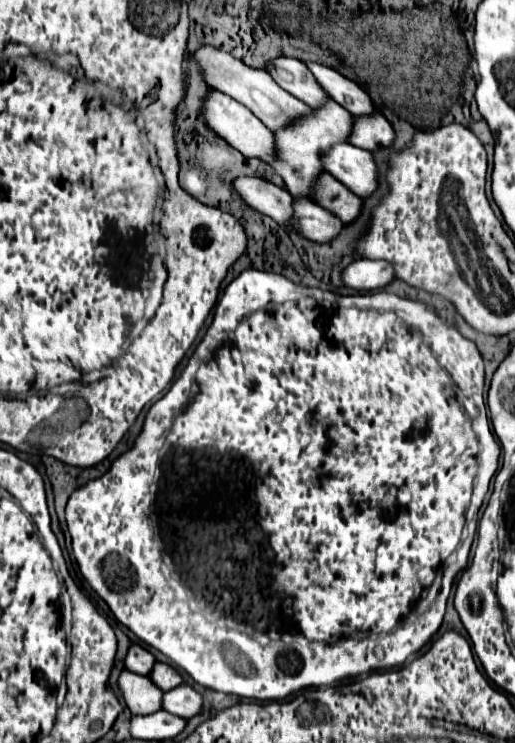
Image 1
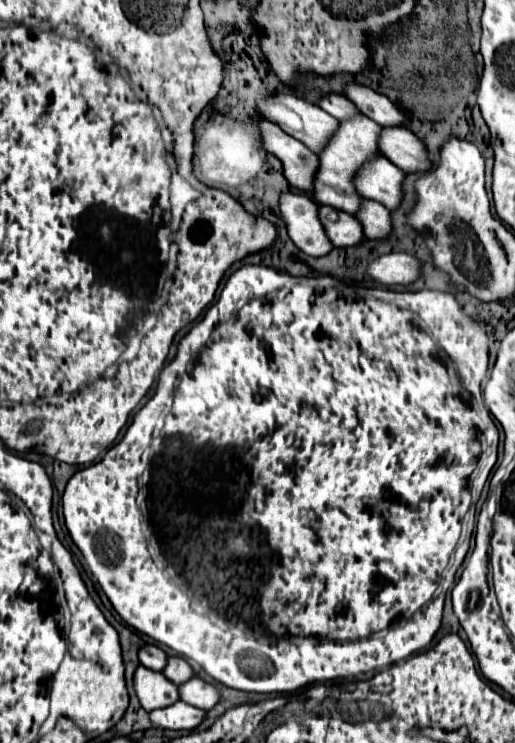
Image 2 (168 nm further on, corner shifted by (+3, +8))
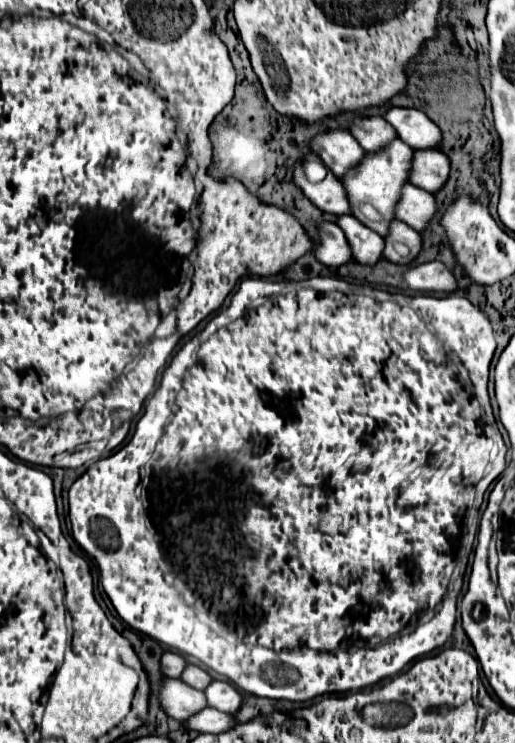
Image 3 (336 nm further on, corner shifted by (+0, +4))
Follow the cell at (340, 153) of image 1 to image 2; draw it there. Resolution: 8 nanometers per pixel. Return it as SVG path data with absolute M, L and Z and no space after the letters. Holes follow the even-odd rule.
M386 157L370 159L356 177L356 189L364 199L382 203L386 209L394 211L404 199L404 181L406 173L400 171Z

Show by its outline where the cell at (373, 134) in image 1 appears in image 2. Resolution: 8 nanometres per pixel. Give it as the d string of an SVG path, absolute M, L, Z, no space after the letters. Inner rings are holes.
M384 127L380 151L404 173L426 173L432 167L424 143L406 127Z

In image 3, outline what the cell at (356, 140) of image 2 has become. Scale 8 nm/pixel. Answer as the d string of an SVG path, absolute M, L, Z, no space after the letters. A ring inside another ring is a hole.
M393 139L379 151L365 153L363 159L341 177L341 183L347 191L347 199L351 205L351 215L357 217L369 229L373 229L375 233L379 233L381 237L387 235L387 221L391 221L393 217L393 207L399 201L399 189L401 185L407 183L407 161L411 161L411 149L401 139ZM361 201L371 203L381 213L381 221L369 221L367 217L363 217L363 213L359 211Z

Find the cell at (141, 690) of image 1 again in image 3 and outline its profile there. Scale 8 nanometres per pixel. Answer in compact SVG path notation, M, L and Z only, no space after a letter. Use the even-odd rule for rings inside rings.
M165 677L157 693L157 699L161 703L161 709L177 721L185 721L187 717L191 717L191 713L197 713L199 709L207 707L203 691L185 685L181 679Z

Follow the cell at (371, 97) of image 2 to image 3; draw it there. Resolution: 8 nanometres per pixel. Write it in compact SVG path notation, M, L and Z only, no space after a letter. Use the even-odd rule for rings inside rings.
M391 107L387 113L383 113L383 119L393 125L397 137L411 149L429 149L437 147L439 143L439 129L423 111Z

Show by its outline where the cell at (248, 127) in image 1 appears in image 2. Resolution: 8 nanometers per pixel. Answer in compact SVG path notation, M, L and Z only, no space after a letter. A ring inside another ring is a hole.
M262 119L260 121L264 149L274 153L284 163L284 177L288 183L300 191L312 189L312 177L318 169L318 157L310 149L304 149L304 143L286 135L278 125Z

